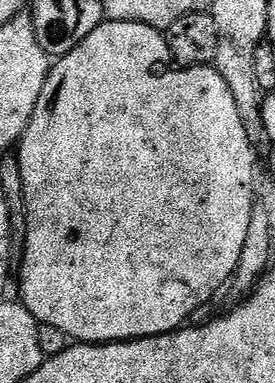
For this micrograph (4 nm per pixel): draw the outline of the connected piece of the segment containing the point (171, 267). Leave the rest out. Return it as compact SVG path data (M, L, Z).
M105 19L99 27L94 31L90 31L90 35L86 35L86 39L82 39L82 43L78 43L78 47L74 47L74 51L70 51L64 57L59 58L49 68L48 78L42 87L42 95L38 95L38 107L34 107L34 115L18 142L22 187L26 199L26 207L24 208L26 211L26 255L18 266L18 273L20 273L19 300L30 311L30 315L34 315L36 321L42 324L50 324L51 327L58 327L68 339L76 343L134 341L138 337L157 337L163 333L172 333L175 329L187 326L189 324L188 316L193 314L194 310L202 303L213 300L218 287L222 287L222 283L226 283L226 279L230 279L230 275L234 275L234 267L238 267L238 259L242 256L242 247L246 244L246 231L250 228L250 215L254 204L252 188L256 185L256 153L257 150L246 135L246 127L242 127L242 115L238 115L234 95L230 95L230 87L226 87L226 79L222 79L222 75L217 69L207 65L177 67L170 55L167 36L161 30L150 27L146 23Z

